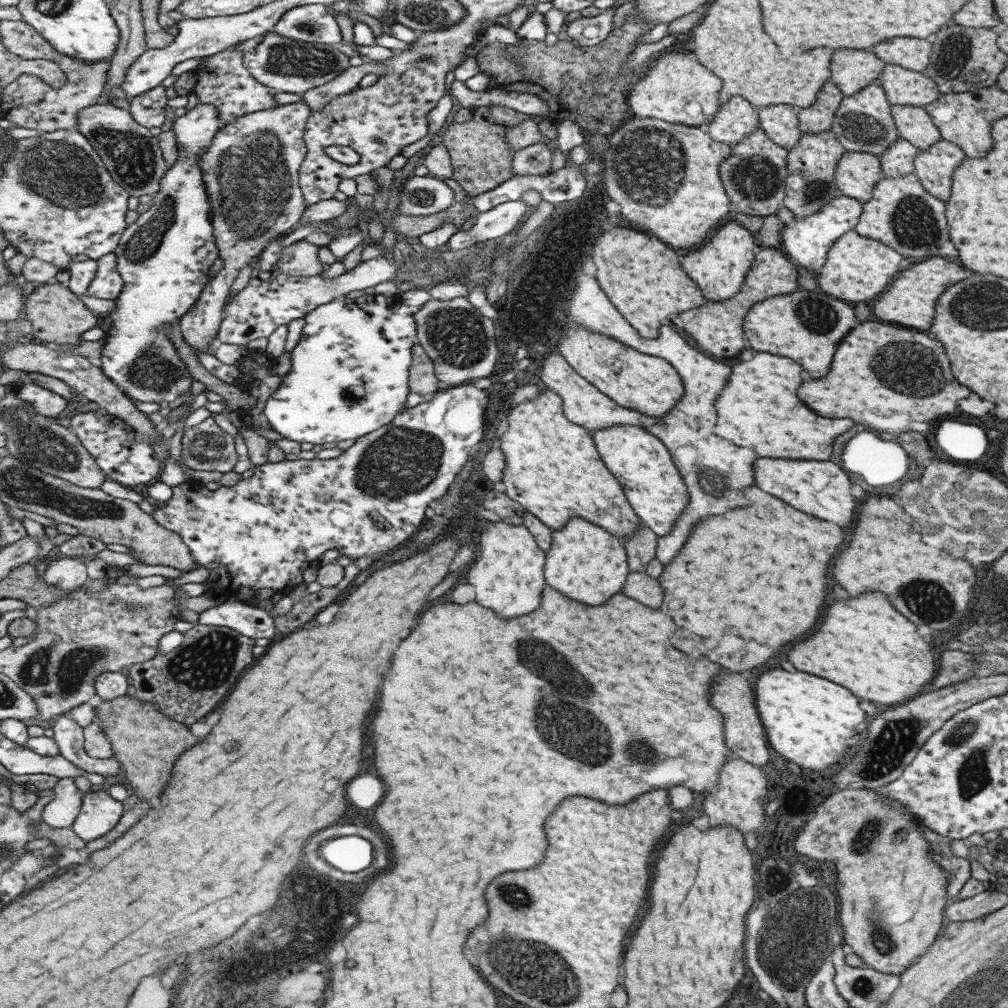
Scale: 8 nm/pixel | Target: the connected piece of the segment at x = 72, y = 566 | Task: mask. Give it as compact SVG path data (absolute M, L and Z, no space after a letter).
M79 558L58 559L47 564L44 570L44 577L49 584L65 590L83 587L89 579L88 563Z

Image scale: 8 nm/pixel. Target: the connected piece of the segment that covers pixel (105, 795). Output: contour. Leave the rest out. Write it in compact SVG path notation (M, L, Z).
M107 790L87 793L72 830L86 843L111 832L124 818L123 802L111 798Z

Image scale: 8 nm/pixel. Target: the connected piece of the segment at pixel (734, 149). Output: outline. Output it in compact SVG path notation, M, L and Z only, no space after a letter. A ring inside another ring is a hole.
M760 127L736 144L729 145L730 153L718 164L718 175L734 211L767 218L782 207L787 178L787 150L771 142Z

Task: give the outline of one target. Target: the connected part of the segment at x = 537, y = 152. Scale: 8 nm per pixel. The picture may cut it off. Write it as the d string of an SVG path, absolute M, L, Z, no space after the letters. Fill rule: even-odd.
M543 143L530 144L514 152L511 170L514 176L541 175L549 168L551 153Z

